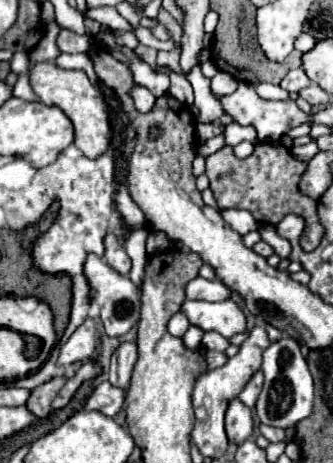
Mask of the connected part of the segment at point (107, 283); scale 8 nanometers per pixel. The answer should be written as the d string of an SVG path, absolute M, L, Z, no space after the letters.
M88 255L84 263L84 273L92 287L92 297L100 305L100 319L110 337L122 337L126 335L140 319L140 297L138 287L126 277L104 265L96 255Z

